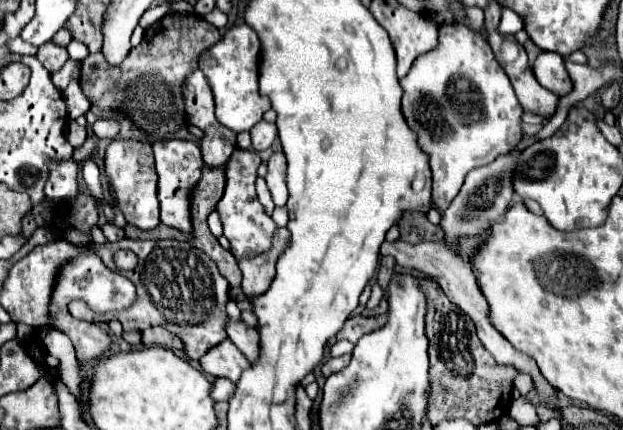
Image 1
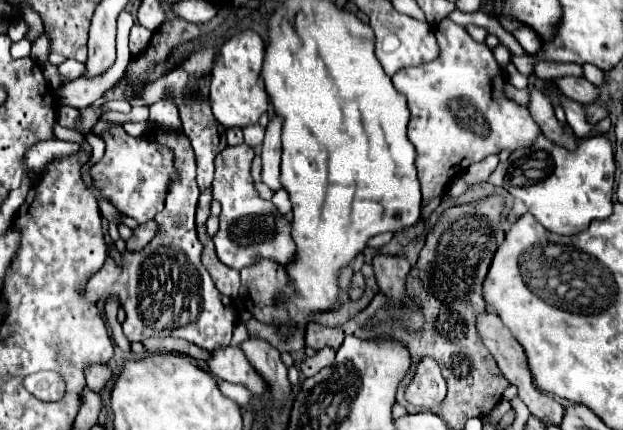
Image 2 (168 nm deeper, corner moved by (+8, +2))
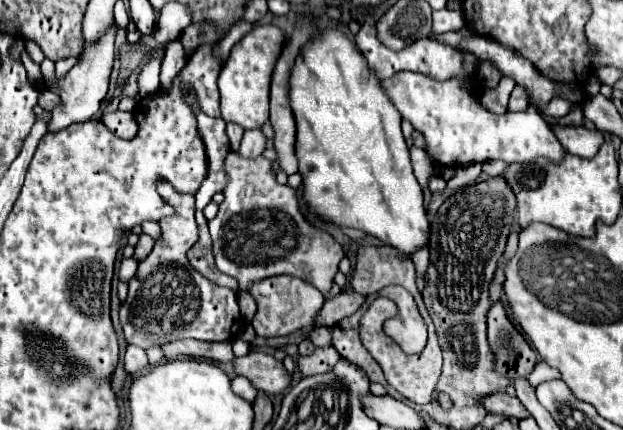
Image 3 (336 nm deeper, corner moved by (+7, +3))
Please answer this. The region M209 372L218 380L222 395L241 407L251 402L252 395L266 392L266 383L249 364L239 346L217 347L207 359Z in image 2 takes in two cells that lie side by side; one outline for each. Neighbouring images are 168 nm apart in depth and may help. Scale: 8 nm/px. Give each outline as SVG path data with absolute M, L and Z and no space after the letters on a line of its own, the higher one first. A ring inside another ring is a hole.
M239 346L217 347L207 359L209 372L216 380L242 385L252 395L266 392L266 383L255 368L249 364L244 351Z
M218 380L218 387L223 396L228 397L241 407L247 406L251 402L252 393L247 388L243 388L242 385Z

